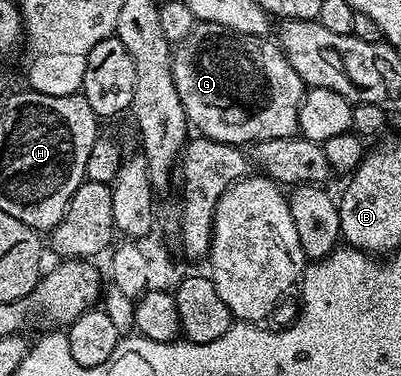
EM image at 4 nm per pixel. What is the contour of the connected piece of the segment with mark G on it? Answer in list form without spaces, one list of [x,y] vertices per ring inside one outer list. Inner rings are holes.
[[[201,22],[174,49],[173,80],[185,115],[198,135],[238,148],[298,133],[305,82],[291,68],[276,41],[240,34],[214,22]],[[249,98],[253,111],[249,114]]]

